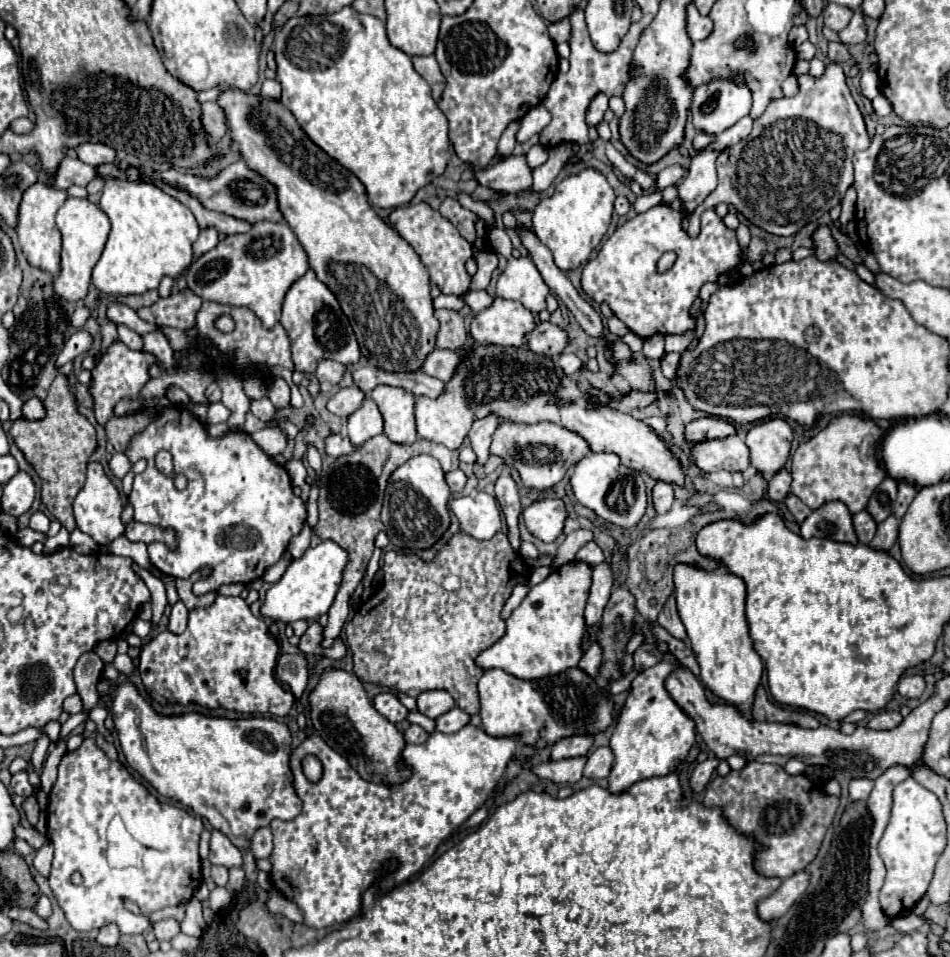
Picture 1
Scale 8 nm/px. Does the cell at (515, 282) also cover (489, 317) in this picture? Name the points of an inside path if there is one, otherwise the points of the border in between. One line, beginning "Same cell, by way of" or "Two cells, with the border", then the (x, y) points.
Two cells, with the border (496, 297), (521, 302), (524, 305), (524, 308), (526, 308), (526, 310), (530, 310), (530, 312), (534, 315)

